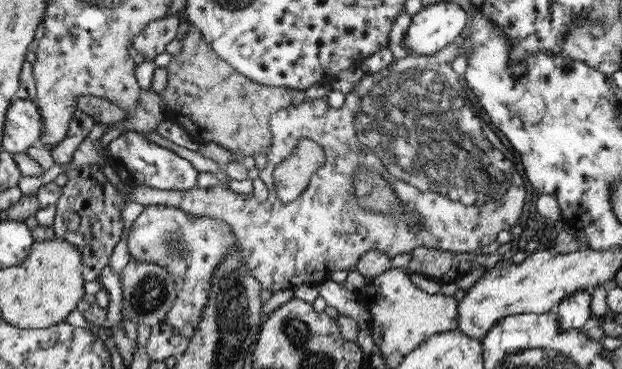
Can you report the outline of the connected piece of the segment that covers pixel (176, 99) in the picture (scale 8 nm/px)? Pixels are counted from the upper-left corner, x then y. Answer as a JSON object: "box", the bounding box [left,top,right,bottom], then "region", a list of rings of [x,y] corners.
{"box":[160,27,307,158],"region":[[[193,27],[189,28],[180,41],[183,47],[179,53],[172,55],[171,61],[166,66],[167,85],[160,95],[165,102],[168,118],[183,127],[196,143],[215,142],[223,148],[230,149],[231,152],[236,152],[240,158],[243,156],[254,157],[257,154],[267,155],[273,144],[270,129],[272,115],[284,107],[303,104],[303,101],[307,99],[305,90],[270,87],[249,80],[221,60],[210,44],[204,40],[202,32]]]}

